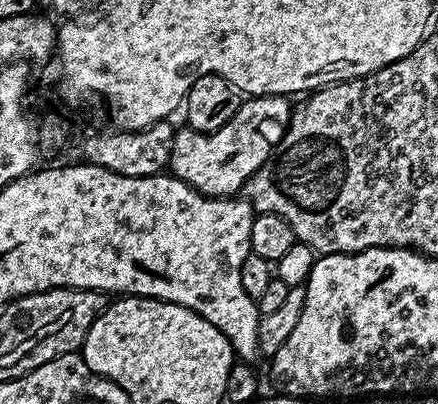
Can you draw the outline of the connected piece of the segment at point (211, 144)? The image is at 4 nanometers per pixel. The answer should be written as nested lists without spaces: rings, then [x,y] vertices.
[[[254,96],[246,99],[235,118],[219,126],[219,130],[208,133],[197,132],[188,126],[178,127],[173,133],[168,171],[204,196],[236,197],[288,130],[289,103],[283,96]]]

